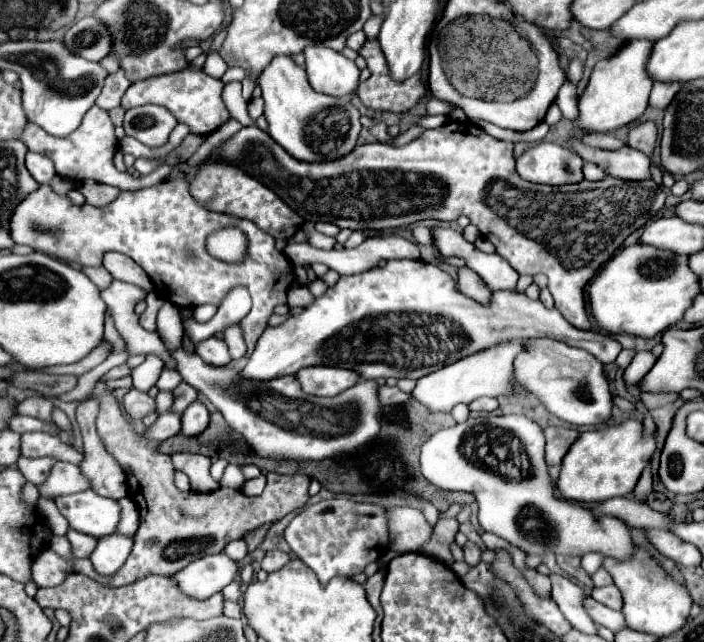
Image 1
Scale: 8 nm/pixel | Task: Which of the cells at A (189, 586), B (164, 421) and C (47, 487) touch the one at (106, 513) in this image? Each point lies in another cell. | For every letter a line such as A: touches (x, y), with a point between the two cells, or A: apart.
A: apart
B: apart
C: touches (72, 493)

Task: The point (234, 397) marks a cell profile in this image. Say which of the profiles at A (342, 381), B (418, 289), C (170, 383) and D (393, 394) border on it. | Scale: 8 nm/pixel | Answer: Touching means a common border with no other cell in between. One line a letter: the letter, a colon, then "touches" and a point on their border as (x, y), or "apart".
A: touches (319, 395)
B: touches (264, 380)
C: touches (179, 374)
D: touches (378, 397)

